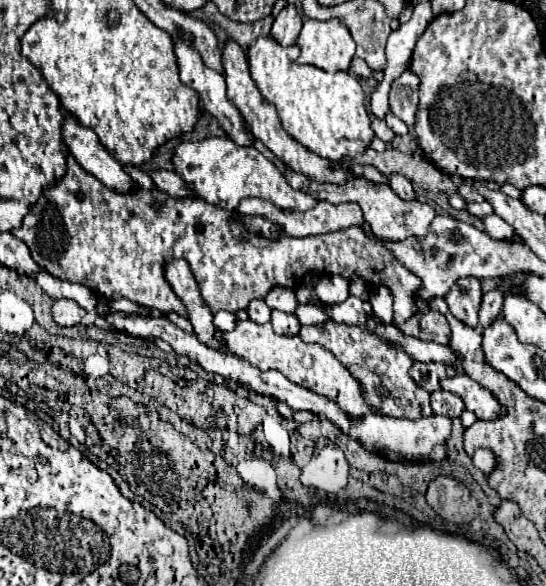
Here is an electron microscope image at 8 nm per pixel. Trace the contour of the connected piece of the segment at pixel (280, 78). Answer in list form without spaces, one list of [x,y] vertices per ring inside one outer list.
[[[259,35],[251,43],[247,59],[261,95],[277,107],[283,129],[315,155],[331,161],[343,155],[357,157],[373,139],[365,95],[357,77],[347,71],[327,73],[313,65],[297,65],[297,55],[297,45],[283,47],[271,35]]]

